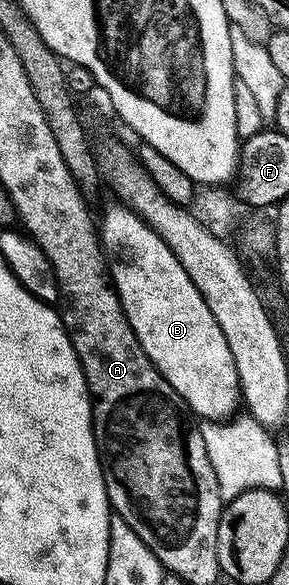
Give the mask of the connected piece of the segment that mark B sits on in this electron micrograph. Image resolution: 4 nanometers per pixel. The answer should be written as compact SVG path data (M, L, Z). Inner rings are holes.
M114 203L114 206L100 217L100 236L107 258L114 259L118 249L122 249L118 253L118 262L113 262L112 265L112 280L128 315L128 323L132 323L132 331L136 339L140 339L140 347L144 347L148 359L152 359L164 379L168 379L172 388L184 398L191 413L199 418L206 417L202 419L210 423L221 423L233 418L244 401L242 384L236 371L236 359L232 359L232 347L228 347L224 331L220 331L216 315L208 311L204 295L200 295L196 283L188 279L188 271L184 271L180 259L172 255L168 243L164 243L159 233L147 227L135 213L121 203Z

